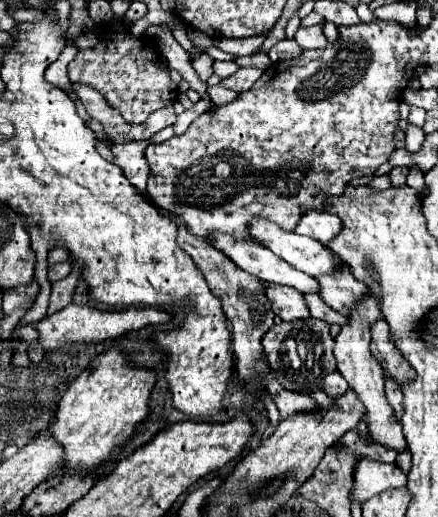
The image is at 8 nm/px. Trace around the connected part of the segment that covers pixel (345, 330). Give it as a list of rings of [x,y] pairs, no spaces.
[[[365,294],[361,300],[357,300],[351,306],[349,312],[349,322],[341,326],[341,332],[335,336],[335,346],[333,346],[333,356],[337,360],[337,370],[339,374],[347,380],[347,384],[357,392],[359,400],[367,408],[365,424],[373,436],[373,440],[387,444],[389,448],[395,448],[397,452],[405,448],[405,436],[401,432],[401,424],[395,420],[393,410],[389,408],[385,390],[383,390],[383,368],[379,368],[379,362],[371,356],[369,344],[371,344],[371,324],[381,316],[379,310],[379,296],[375,294]]]

